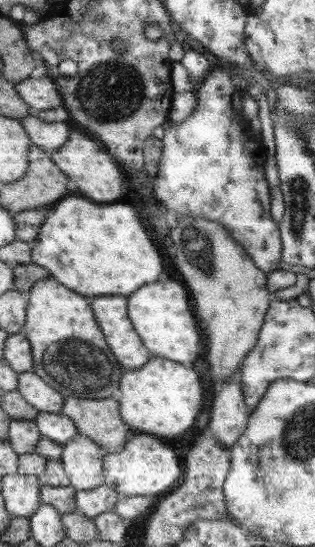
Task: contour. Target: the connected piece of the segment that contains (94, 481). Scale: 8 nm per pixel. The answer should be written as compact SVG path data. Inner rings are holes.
M76 432L71 441L67 441L63 446L64 449L59 460L62 462L65 474L71 480L70 486L77 490L89 490L105 483L103 457L107 451L104 448L96 445L89 437L80 432Z

